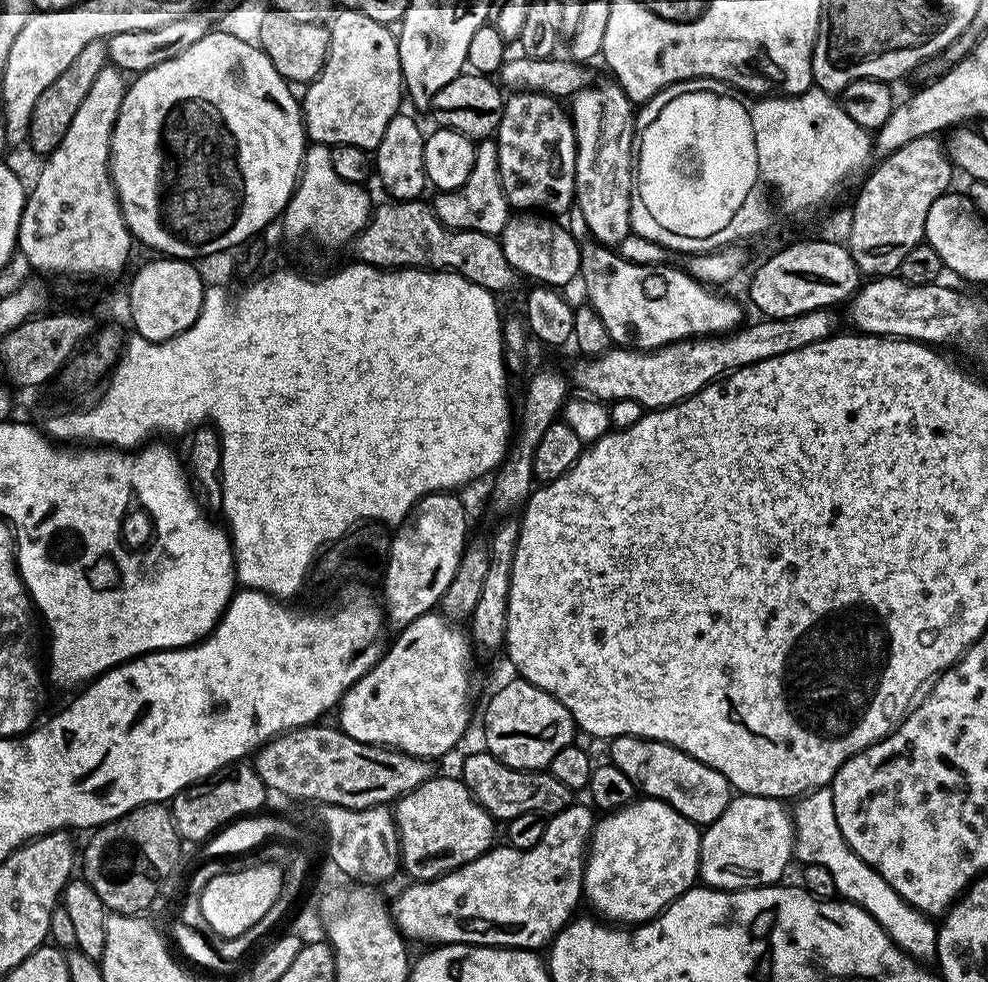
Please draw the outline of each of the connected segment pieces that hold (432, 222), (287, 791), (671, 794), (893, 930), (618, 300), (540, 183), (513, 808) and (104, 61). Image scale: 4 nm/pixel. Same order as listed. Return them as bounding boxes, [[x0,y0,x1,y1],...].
[[350,199,518,294],[254,722,434,808],[609,736,734,826],[794,787,937,962],[580,242,744,350],[495,92,576,214],[464,750,574,822],[27,40,109,154]]

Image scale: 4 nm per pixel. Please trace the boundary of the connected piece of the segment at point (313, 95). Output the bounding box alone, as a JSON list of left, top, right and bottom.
[302,7,406,150]

